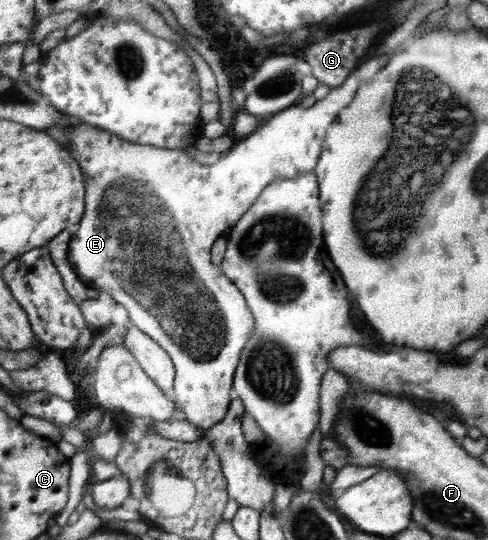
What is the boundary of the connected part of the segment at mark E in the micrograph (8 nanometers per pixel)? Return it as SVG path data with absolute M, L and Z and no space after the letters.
M358 68L358 70L353 70L350 73L350 76L346 78L346 82L344 82L342 86L332 88L330 94L328 94L326 98L317 100L313 106L303 108L299 105L292 105L271 115L268 122L262 122L254 132L251 132L248 136L245 136L242 141L238 142L238 144L232 145L224 154L221 154L218 162L210 165L203 165L196 162L181 150L158 148L146 144L134 144L127 140L122 140L119 136L112 135L109 132L93 129L91 125L87 125L84 122L82 122L81 125L76 125L69 132L69 153L77 160L84 176L84 182L88 184L88 186L86 186L85 198L86 210L84 210L84 215L78 223L79 229L75 232L74 238L70 239L69 242L68 256L72 268L78 275L78 278L80 278L88 288L110 293L114 300L116 300L118 304L122 304L128 311L131 324L139 328L144 334L147 334L156 344L159 344L167 352L167 355L173 360L173 365L175 366L173 399L178 405L178 408L181 408L182 412L184 412L186 421L196 424L200 429L214 427L214 424L220 424L220 422L224 420L233 396L232 388L235 370L237 364L240 362L242 349L248 342L254 328L254 317L247 305L244 295L238 290L235 284L230 282L227 276L224 276L219 265L210 262L212 244L214 244L214 241L218 237L225 235L225 233L242 218L246 210L256 202L256 199L262 194L262 191L273 180L290 180L296 178L298 175L312 172L312 170L316 168L328 127L334 122L334 118L338 116L338 112L340 112L342 108L346 108L346 106L352 102L352 98L354 98L354 94L356 94L358 86L360 86L360 84L366 84L366 80L370 80L374 74L376 74L376 70L362 70L362 68Z

